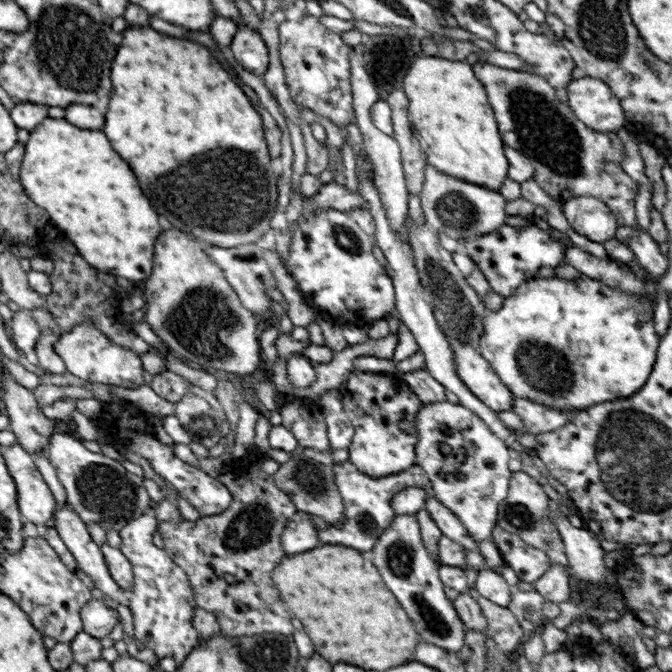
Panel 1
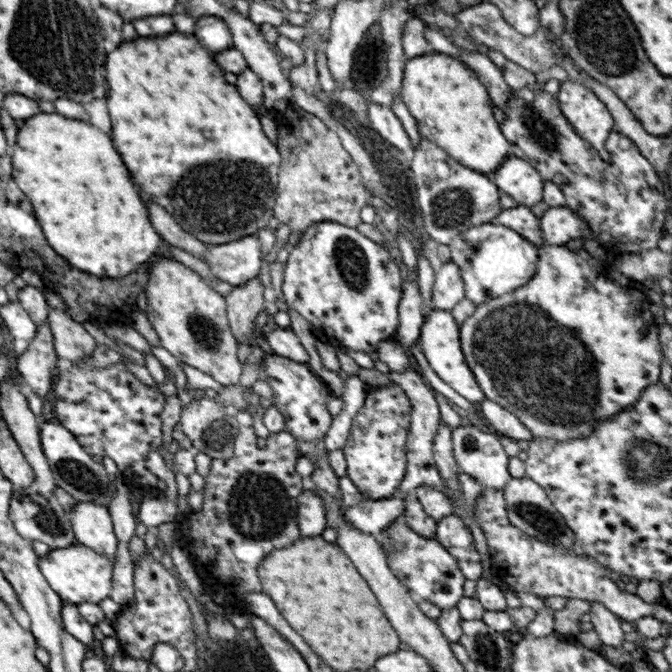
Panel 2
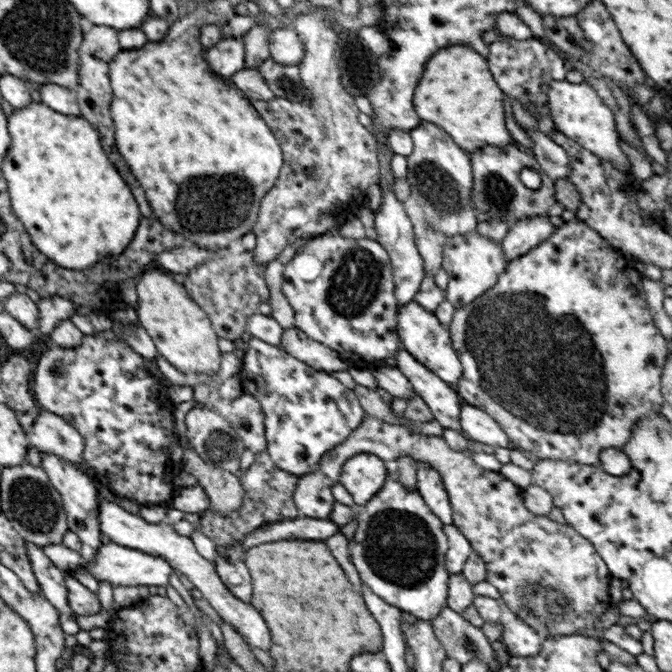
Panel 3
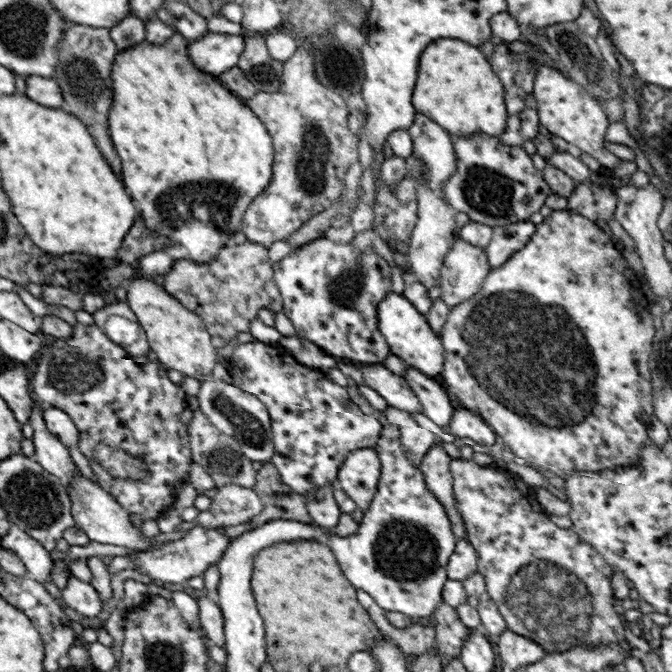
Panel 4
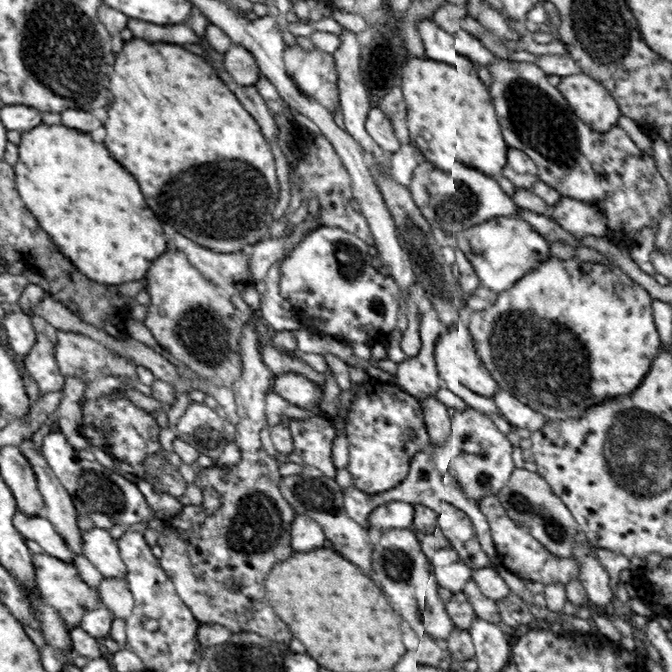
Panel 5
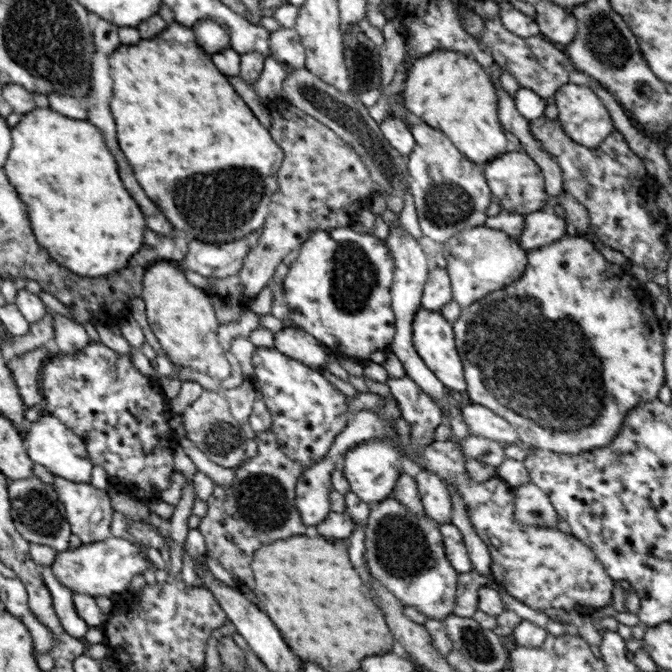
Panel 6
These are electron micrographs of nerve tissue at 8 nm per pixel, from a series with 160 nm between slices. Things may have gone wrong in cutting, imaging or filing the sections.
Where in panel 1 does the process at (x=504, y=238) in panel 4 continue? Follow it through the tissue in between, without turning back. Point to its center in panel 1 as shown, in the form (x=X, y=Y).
(x=589, y=216)

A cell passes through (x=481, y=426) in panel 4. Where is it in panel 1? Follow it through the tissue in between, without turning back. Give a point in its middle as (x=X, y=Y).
(x=539, y=419)

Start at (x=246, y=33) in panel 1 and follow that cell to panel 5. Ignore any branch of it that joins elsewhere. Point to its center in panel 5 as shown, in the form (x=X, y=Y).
(x=241, y=65)

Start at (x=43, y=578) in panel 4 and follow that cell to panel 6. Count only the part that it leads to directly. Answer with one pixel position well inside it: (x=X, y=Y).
(x=65, y=608)

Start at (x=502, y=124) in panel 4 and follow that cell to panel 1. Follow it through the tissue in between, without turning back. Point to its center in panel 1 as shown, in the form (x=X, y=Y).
(x=448, y=107)

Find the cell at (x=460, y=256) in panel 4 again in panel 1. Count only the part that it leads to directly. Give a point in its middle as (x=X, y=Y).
(x=513, y=255)

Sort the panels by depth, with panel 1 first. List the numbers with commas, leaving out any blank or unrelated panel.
1, 5, 2, 6, 3, 4

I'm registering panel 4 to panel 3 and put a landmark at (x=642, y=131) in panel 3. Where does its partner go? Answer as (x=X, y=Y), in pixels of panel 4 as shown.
(x=636, y=129)

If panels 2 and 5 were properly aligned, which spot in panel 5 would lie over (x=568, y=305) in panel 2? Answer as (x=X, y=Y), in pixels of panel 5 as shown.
(x=568, y=298)

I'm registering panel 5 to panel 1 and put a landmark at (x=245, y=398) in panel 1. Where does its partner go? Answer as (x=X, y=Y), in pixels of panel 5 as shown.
(x=245, y=405)

